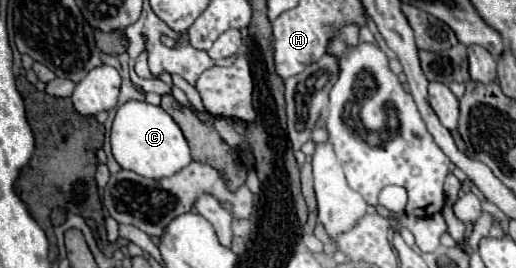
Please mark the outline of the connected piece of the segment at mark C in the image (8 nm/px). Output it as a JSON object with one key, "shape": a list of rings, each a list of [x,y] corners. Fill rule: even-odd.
{"shape":[[[128,101],[118,107],[110,131],[110,143],[112,155],[122,169],[150,179],[172,177],[192,161],[188,141],[176,121],[162,107],[150,105],[146,101]]]}

